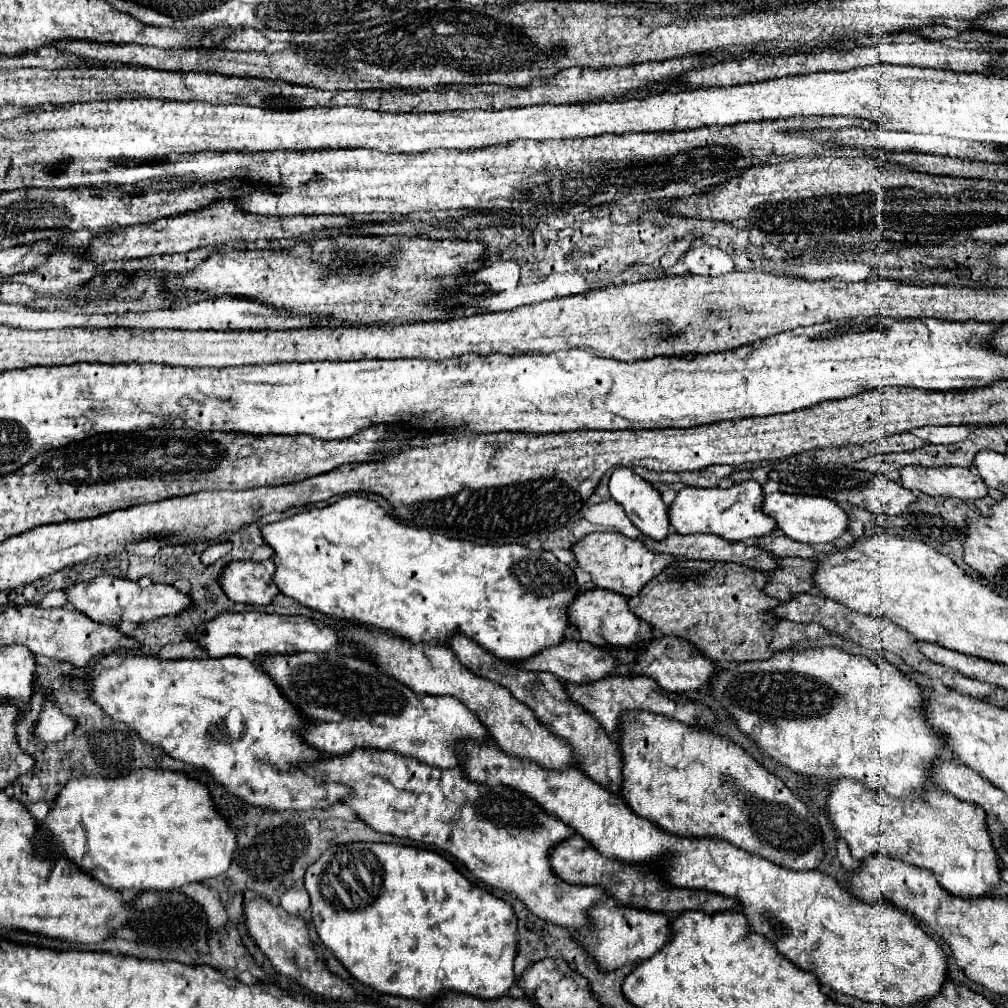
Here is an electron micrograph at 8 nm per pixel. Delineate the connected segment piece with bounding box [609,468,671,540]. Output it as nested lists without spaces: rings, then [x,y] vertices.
[[[617,468],[611,474],[609,480],[609,492],[615,502],[619,502],[625,510],[625,514],[631,518],[631,522],[649,538],[653,540],[665,540],[671,534],[671,522],[669,522],[669,506],[661,500],[661,494],[657,488],[653,488],[649,482],[645,482],[641,476],[637,476],[631,468]]]

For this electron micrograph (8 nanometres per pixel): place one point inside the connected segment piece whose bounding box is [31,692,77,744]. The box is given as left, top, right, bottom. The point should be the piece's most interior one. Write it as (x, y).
(52, 726)

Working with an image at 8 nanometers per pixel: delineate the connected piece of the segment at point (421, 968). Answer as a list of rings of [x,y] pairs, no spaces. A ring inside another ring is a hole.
[[[367,842],[335,844],[329,850],[325,850],[315,864],[309,866],[309,870],[305,874],[305,888],[311,896],[313,926],[319,934],[319,940],[335,952],[335,958],[363,986],[369,986],[383,994],[393,994],[393,996],[427,1002],[427,1000],[439,1000],[439,996],[443,996],[443,992],[463,992],[463,994],[479,996],[483,1000],[495,1000],[499,996],[505,996],[509,992],[509,988],[515,984],[513,962],[517,956],[517,918],[513,914],[513,908],[507,902],[503,902],[501,898],[495,898],[493,894],[471,884],[463,874],[459,874],[453,868],[451,862],[447,862],[437,852],[419,850],[419,848],[411,848],[411,846],[399,846],[399,844],[367,844]],[[323,890],[331,890],[331,894],[325,896]]]

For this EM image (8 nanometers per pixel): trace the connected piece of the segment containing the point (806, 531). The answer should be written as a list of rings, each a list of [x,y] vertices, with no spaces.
[[[785,492],[767,494],[763,512],[775,518],[777,526],[785,532],[785,536],[803,544],[831,544],[849,528],[849,518],[845,510],[835,500],[823,496],[801,496],[801,494],[785,494]]]

